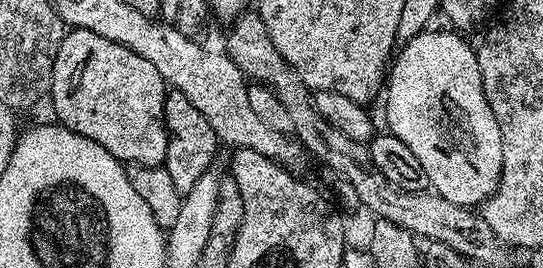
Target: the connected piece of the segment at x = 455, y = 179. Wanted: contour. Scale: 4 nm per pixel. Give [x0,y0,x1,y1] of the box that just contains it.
[382,31,502,208]

